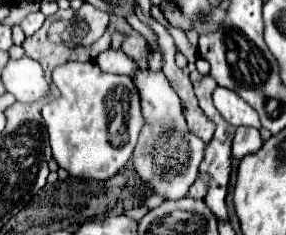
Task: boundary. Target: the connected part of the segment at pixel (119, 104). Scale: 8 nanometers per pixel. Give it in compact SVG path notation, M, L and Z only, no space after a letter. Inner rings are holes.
M68 61L52 71L52 85L60 95L44 103L42 117L56 163L82 179L114 177L128 163L144 127L140 95L132 77L108 75L94 61Z

